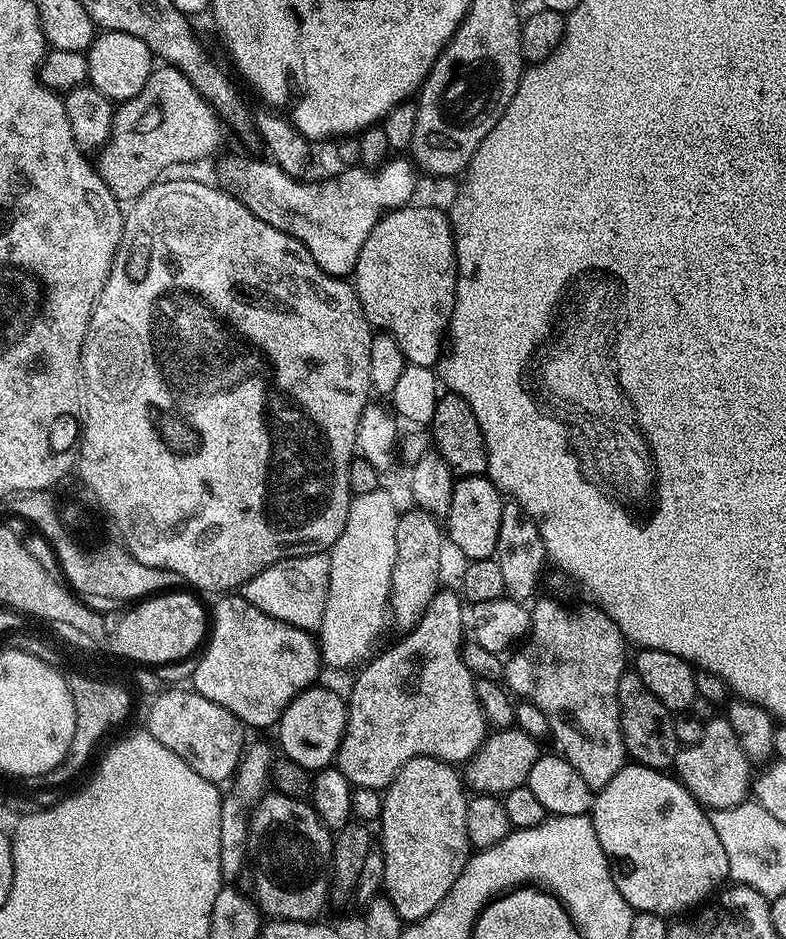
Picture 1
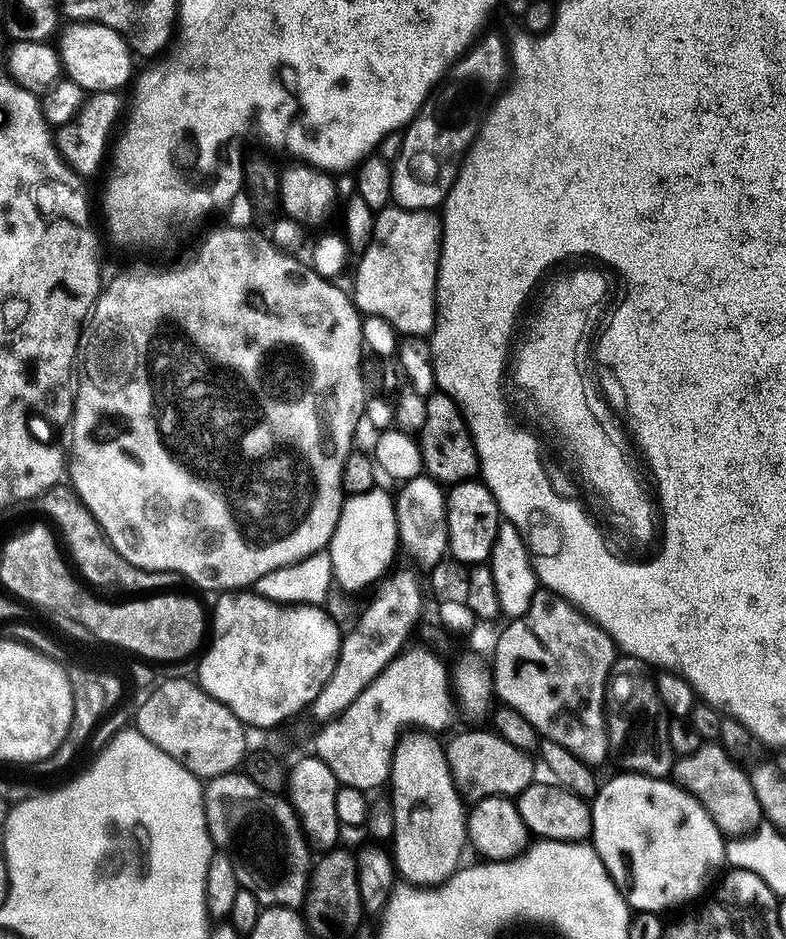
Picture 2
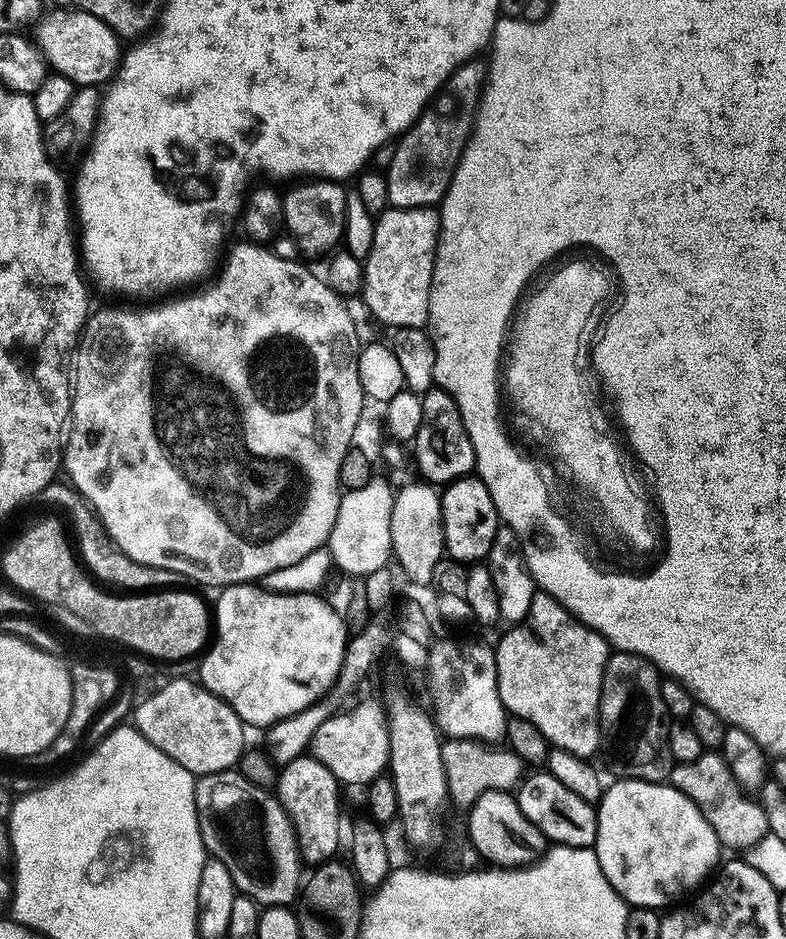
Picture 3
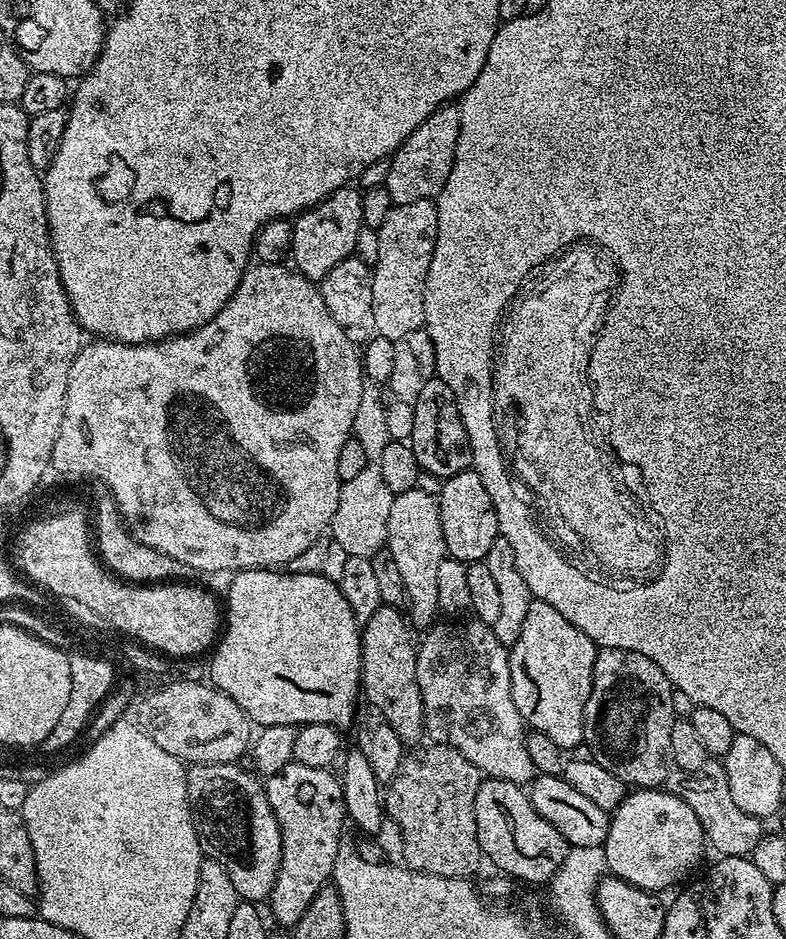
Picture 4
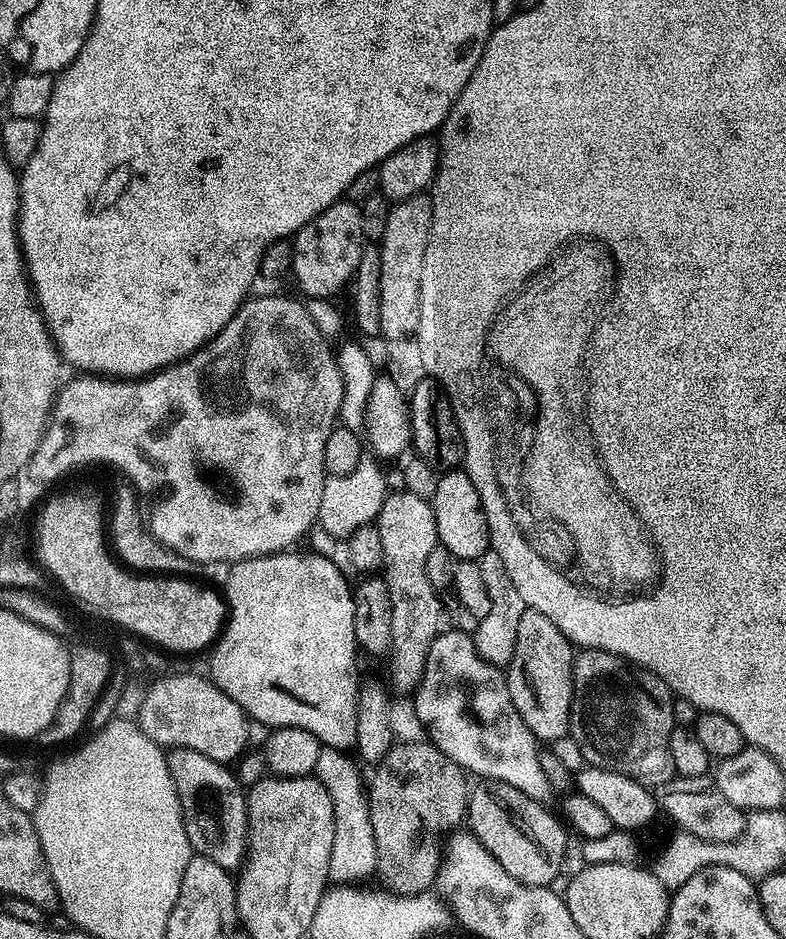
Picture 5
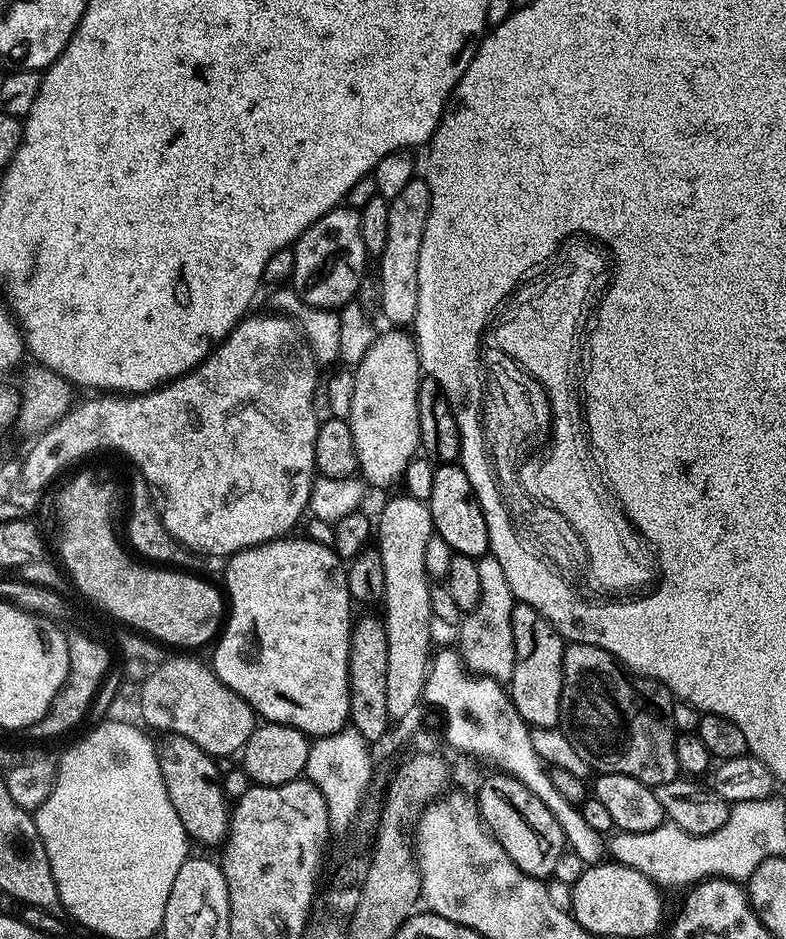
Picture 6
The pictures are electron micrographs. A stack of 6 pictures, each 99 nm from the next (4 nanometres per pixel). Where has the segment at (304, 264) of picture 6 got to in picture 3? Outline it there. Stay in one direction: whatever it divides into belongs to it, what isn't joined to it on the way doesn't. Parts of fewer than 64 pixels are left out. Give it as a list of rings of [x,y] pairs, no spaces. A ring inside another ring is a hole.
[[[316,178],[311,182],[300,182],[292,187],[296,186],[297,188],[283,193],[284,226],[287,235],[292,235],[293,242],[308,256],[320,256],[328,251],[331,253],[337,247],[335,244],[339,245],[345,239],[344,227],[347,222],[345,185],[335,180]]]

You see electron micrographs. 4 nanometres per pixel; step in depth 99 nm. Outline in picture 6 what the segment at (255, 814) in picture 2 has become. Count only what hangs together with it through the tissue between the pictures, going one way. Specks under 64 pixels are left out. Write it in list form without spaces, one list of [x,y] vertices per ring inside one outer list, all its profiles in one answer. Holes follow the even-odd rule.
[[[168,734],[161,740],[164,741],[159,741],[156,749],[158,766],[162,770],[170,802],[174,802],[174,810],[178,810],[178,818],[186,830],[189,841],[223,845],[228,839],[232,813],[217,761],[209,756],[206,750],[202,750],[202,746],[190,742],[190,738],[185,736]]]

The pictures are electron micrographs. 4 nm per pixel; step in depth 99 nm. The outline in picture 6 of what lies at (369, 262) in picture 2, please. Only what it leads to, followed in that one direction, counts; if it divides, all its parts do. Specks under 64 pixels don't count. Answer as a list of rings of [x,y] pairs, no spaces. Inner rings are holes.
[[[413,178],[390,201],[390,227],[386,238],[386,250],[378,257],[380,284],[378,283],[378,307],[392,326],[408,326],[418,314],[418,254],[422,250],[422,234],[426,230],[426,218],[430,214],[430,190],[427,179]]]

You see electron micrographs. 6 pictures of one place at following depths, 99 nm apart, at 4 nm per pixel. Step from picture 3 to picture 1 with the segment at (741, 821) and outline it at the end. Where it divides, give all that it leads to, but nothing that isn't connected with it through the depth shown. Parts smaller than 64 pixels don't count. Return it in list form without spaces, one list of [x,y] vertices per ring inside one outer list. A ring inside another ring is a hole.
[[[726,718],[707,721],[702,739],[697,744],[683,745],[676,753],[674,776],[686,791],[705,809],[734,808],[749,799],[748,771],[750,765],[746,754],[738,746],[738,736]]]

